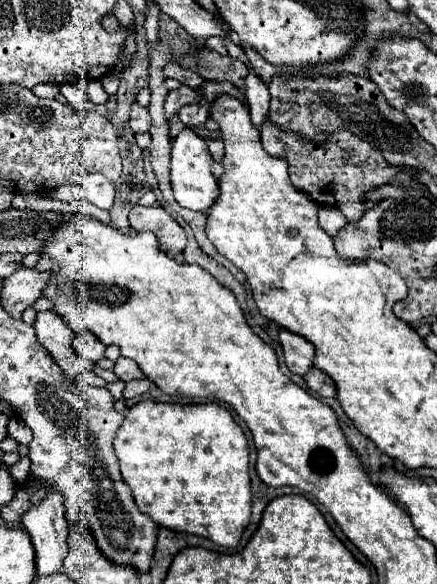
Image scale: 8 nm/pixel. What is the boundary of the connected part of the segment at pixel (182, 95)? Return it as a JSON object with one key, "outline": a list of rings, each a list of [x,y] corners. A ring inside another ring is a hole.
{"outline":[[[182,85],[180,89],[170,91],[170,93],[168,93],[168,97],[166,97],[166,103],[164,103],[166,117],[176,115],[176,113],[180,111],[180,107],[182,107],[182,105],[186,105],[186,103],[194,103],[194,101],[200,101],[200,99],[202,99],[202,97],[200,97],[194,89],[190,89],[188,85]]]}

